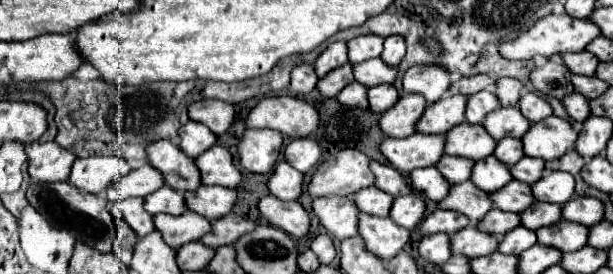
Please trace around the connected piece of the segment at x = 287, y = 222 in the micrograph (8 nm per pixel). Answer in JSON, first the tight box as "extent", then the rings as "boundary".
{"extent":[259,195,311,237],"boundary":[[[267,195],[259,201],[259,211],[273,227],[279,227],[293,237],[305,237],[309,231],[311,219],[299,201],[281,201]]]}

